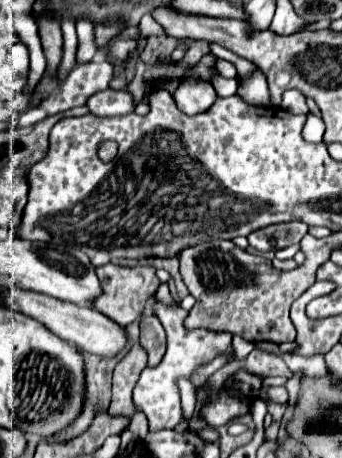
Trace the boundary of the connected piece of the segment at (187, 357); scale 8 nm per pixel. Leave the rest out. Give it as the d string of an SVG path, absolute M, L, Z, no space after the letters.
M154 301L152 311L158 317L158 321L162 323L164 331L166 331L168 349L166 349L166 355L164 355L164 359L162 359L162 363L158 367L144 369L140 373L140 379L138 379L136 387L134 387L134 405L142 407L144 415L148 417L150 431L160 431L160 429L176 427L180 423L180 419L182 419L180 393L178 393L176 379L180 375L182 377L190 377L200 363L210 361L218 353L228 353L232 335L230 333L214 333L214 331L206 331L206 329L192 329L192 331L184 329L182 323L184 323L188 311L184 311L178 305L168 307L168 305L160 303L160 301Z

